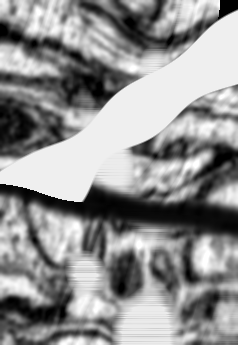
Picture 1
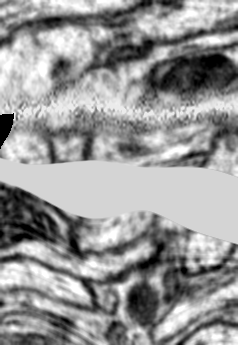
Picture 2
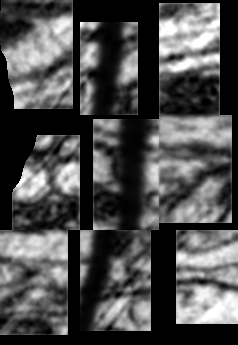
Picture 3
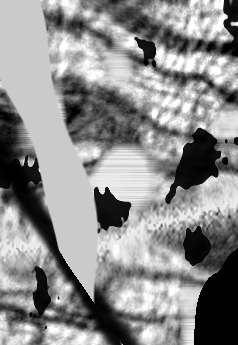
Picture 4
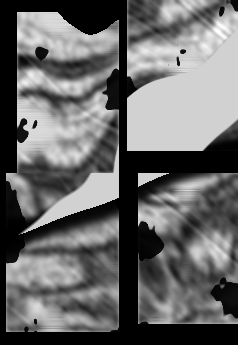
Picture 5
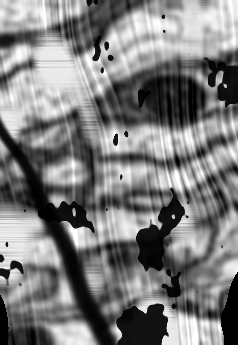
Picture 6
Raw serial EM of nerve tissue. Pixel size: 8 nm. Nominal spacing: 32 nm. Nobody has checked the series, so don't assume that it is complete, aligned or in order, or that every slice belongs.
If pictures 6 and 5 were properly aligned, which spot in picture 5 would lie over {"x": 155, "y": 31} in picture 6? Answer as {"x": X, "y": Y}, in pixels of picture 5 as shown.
{"x": 156, "y": 56}

